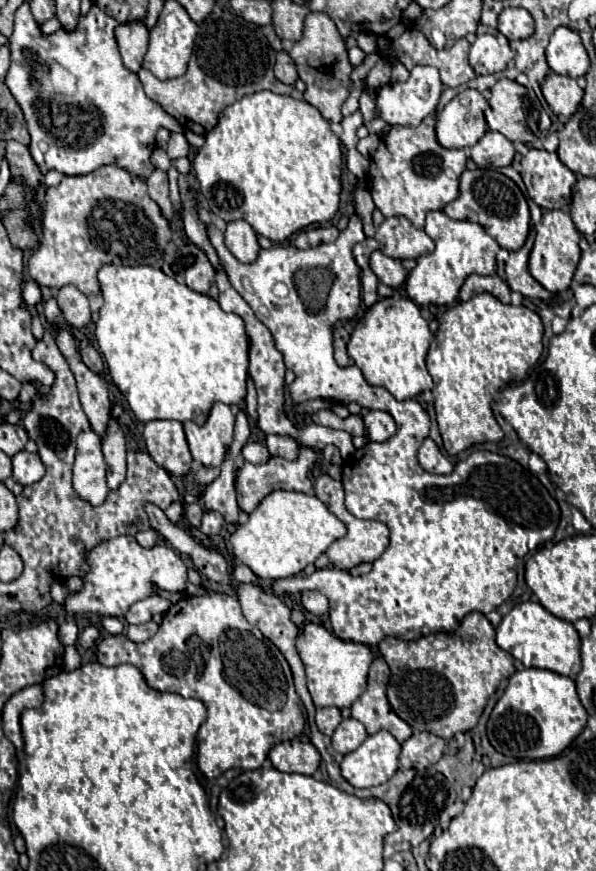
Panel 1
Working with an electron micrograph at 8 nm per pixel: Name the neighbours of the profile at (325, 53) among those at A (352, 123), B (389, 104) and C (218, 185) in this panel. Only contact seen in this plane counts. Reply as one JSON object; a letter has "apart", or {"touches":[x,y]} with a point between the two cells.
{"A":{"touches":[341,126]},"B":"apart","C":{"touches":[322,117]}}

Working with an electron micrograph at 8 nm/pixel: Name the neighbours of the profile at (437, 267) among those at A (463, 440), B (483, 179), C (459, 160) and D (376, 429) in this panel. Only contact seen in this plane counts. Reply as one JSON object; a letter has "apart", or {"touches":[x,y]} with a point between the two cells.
{"A":{"touches":[451,304]},"B":{"touches":[476,223]},"C":{"touches":[427,214]},"D":"apart"}

